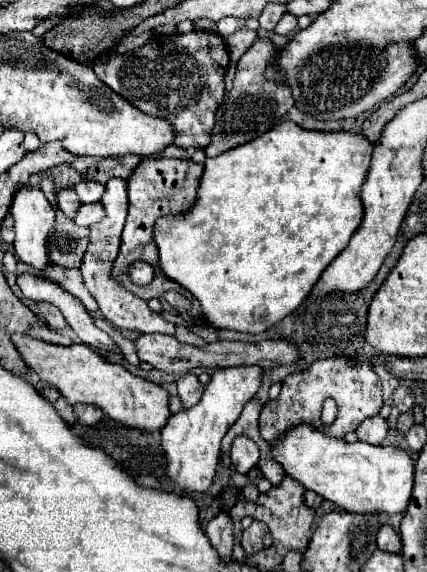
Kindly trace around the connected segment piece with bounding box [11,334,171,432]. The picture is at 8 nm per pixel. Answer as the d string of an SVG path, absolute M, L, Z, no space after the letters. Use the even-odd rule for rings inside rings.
M17 334L11 336L11 340L17 346L17 350L23 354L21 358L25 360L25 364L33 372L37 372L41 380L45 380L55 390L59 390L69 404L99 406L103 414L109 416L111 420L141 432L157 432L167 424L171 416L171 410L169 410L171 394L159 384L131 374L121 364L109 362L91 346L73 344L67 348L61 348L61 346L53 346L53 344L47 344L29 336L17 336Z

